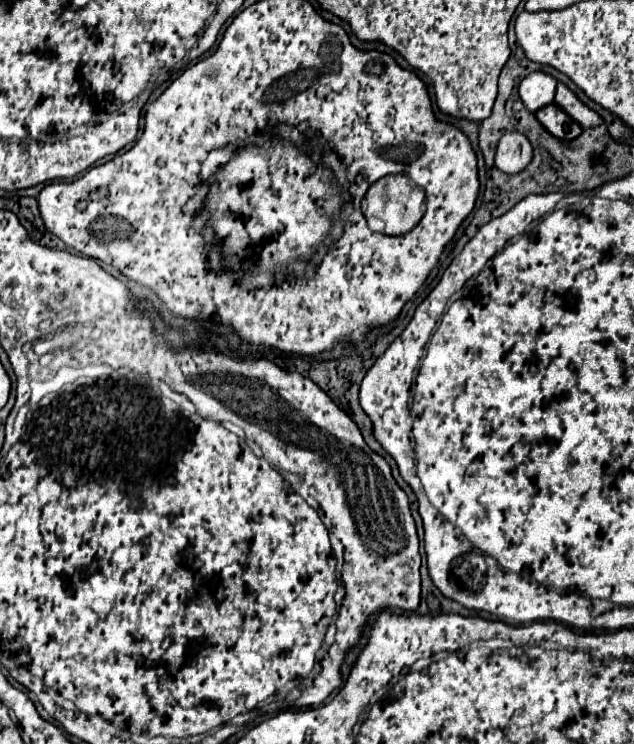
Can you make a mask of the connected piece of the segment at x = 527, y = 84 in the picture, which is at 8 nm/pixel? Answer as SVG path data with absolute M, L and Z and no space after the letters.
M542 71L530 73L526 79L522 79L518 87L520 101L528 111L538 111L540 107L546 107L548 103L552 103L554 91L556 91L556 79Z

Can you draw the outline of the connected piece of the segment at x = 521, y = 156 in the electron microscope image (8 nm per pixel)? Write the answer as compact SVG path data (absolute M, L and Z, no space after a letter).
M506 133L496 149L496 167L502 173L520 173L532 161L532 145L522 133Z

